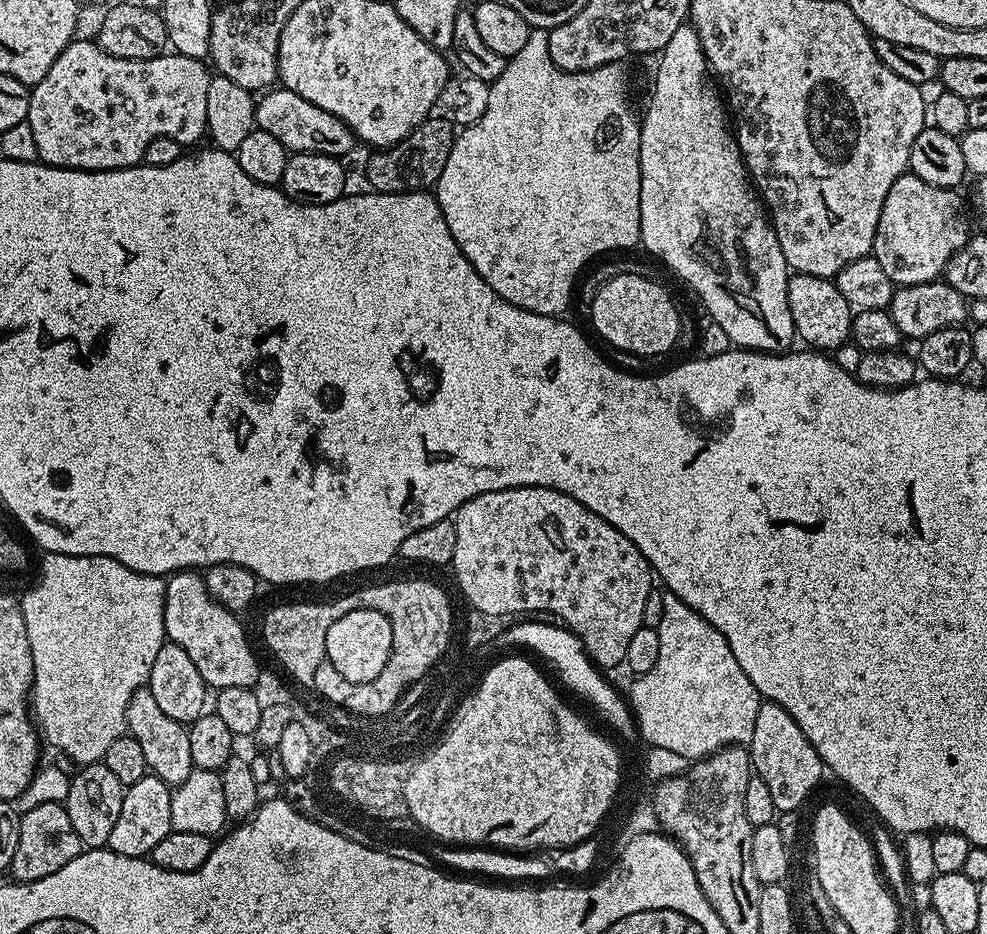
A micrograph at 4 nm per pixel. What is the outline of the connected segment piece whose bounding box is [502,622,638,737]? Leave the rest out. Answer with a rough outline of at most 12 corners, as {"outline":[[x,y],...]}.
{"outline":[[559,623],[520,624],[502,640],[525,644],[600,715],[609,733],[638,729],[629,701]]}

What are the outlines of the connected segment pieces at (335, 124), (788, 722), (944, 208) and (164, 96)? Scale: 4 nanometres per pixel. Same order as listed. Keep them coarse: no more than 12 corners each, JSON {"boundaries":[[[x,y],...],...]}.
{"boundaries":[[[283,86],[256,100],[256,128],[292,154],[344,158],[342,118]],[[761,703],[752,771],[777,813],[792,812],[825,775],[802,726]],[[898,177],[871,255],[896,286],[937,279],[966,246],[960,194]],[[73,39],[30,88],[52,168],[134,168],[205,139],[213,73]]]}

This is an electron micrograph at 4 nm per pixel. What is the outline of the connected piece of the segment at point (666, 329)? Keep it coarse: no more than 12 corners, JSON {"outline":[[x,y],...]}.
{"outline":[[632,272],[610,277],[592,300],[606,343],[660,356],[680,336],[662,285]]}

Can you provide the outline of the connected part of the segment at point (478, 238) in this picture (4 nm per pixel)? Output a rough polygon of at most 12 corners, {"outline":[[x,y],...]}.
{"outline":[[529,31],[434,195],[503,300],[560,316],[640,244],[619,63]]}

